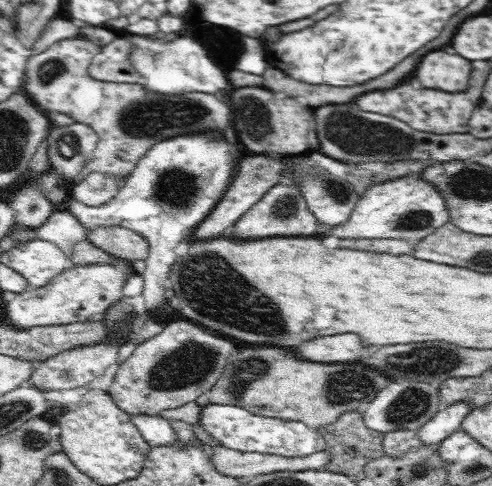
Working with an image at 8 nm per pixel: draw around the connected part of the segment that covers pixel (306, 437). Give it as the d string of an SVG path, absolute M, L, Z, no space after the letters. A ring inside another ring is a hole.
M208 404L201 408L199 424L221 442L221 445L240 452L279 454L287 457L303 457L324 451L322 435L304 422L268 418L252 414L240 406Z

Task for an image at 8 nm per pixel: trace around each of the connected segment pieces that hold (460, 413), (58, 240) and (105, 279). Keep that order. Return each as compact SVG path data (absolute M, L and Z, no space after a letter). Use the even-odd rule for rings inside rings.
M458 401L442 407L426 424L416 430L417 438L425 443L438 445L460 430L460 424L471 410L472 405L468 401Z
M61 209L36 230L36 239L58 245L72 258L72 247L86 240L87 232L88 230L70 212Z
M114 257L110 264L75 265L52 278L48 284L40 288L30 288L10 300L6 306L8 321L18 330L22 330L102 318L110 306L122 300L124 282L134 272L131 262L118 257Z

